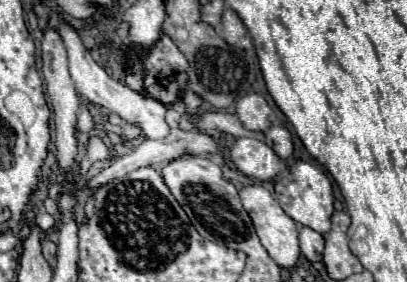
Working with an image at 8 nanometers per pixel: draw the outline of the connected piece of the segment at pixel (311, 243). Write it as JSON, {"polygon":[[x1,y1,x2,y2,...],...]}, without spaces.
{"polygon":[[304,228,300,232,300,250,310,262,322,262,322,252,324,252,324,236,314,232,312,228]]}

